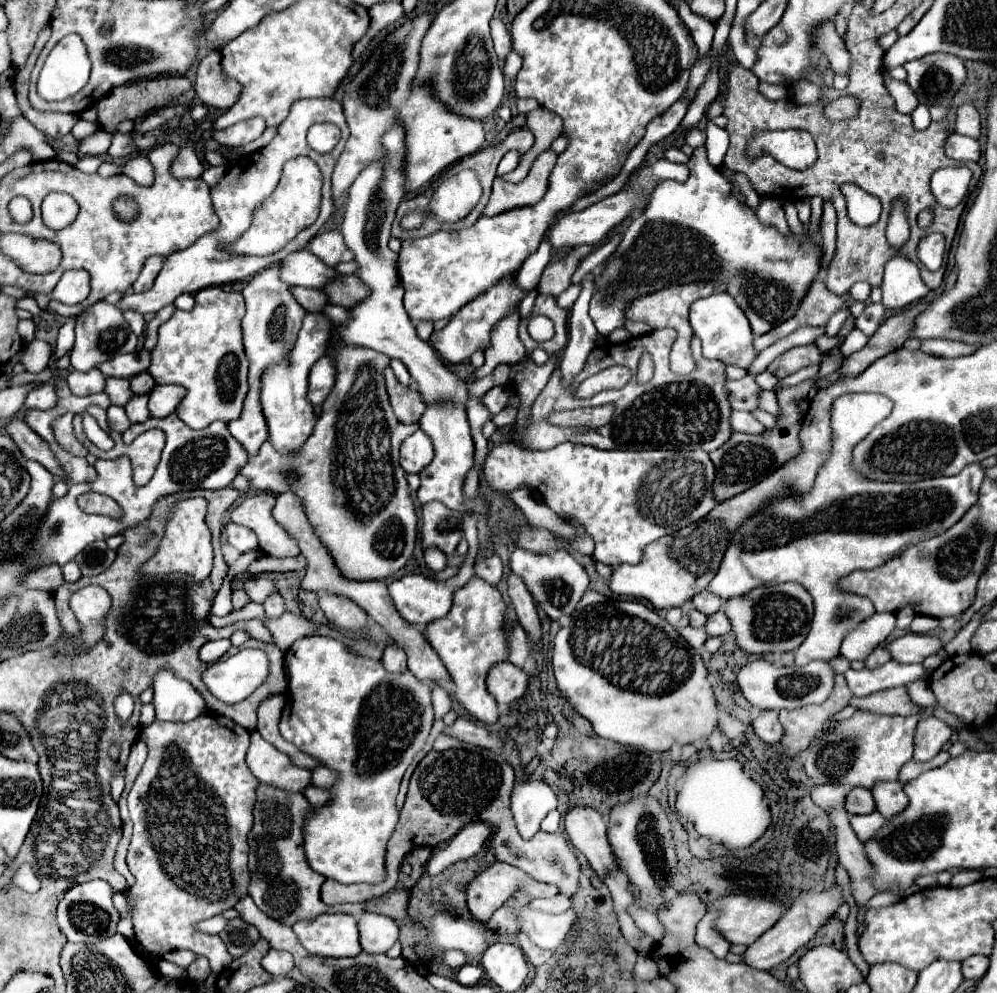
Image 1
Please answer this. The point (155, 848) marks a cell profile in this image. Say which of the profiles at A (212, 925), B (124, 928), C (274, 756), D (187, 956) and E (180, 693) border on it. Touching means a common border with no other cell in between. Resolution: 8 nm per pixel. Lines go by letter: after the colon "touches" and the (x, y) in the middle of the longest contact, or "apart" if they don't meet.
A: touches (206, 919)
B: touches (132, 919)
C: touches (246, 761)
D: touches (180, 948)
E: touches (181, 721)

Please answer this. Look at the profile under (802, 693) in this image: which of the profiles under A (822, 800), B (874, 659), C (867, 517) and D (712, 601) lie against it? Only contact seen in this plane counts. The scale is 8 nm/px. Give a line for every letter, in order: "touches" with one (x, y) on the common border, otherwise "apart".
A: apart
B: apart
C: touches (810, 661)
D: apart

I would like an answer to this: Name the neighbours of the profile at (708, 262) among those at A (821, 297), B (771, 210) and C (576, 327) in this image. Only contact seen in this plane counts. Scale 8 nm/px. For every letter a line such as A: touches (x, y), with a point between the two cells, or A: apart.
A: touches (794, 313)
B: touches (770, 224)
C: touches (589, 306)

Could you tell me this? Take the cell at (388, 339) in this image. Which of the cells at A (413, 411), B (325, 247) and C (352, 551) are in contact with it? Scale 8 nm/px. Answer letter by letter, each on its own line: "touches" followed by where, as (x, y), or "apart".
A: touches (419, 395)
B: touches (345, 244)
C: touches (365, 346)

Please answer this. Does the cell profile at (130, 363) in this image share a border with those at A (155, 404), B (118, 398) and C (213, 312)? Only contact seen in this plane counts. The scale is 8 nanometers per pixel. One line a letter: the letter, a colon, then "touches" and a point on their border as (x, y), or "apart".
A: apart
B: touches (119, 377)
C: touches (150, 360)

